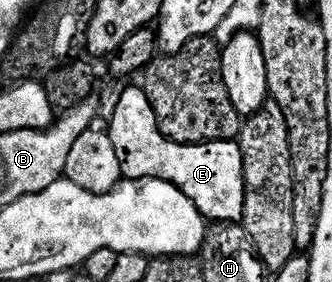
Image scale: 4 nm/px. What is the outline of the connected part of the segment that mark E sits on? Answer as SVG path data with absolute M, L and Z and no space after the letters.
M144 88L125 89L113 109L111 136L121 160L121 172L134 181L166 181L175 186L213 223L237 223L245 216L245 164L237 141L211 141L203 145L180 145L162 133L157 116L147 99Z

